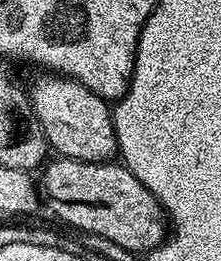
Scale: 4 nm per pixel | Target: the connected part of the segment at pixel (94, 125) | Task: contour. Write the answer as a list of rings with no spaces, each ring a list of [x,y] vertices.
[[[43,73],[29,87],[29,107],[41,125],[47,146],[56,156],[86,163],[106,163],[116,158],[119,146],[115,120],[108,100],[95,95],[75,79]]]

